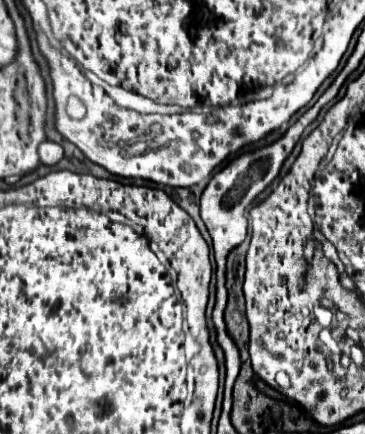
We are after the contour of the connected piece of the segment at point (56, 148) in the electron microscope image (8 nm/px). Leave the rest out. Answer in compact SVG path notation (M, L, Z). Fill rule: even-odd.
M44 142L40 146L40 158L42 158L42 164L56 164L60 158L64 156L64 148L56 142Z

